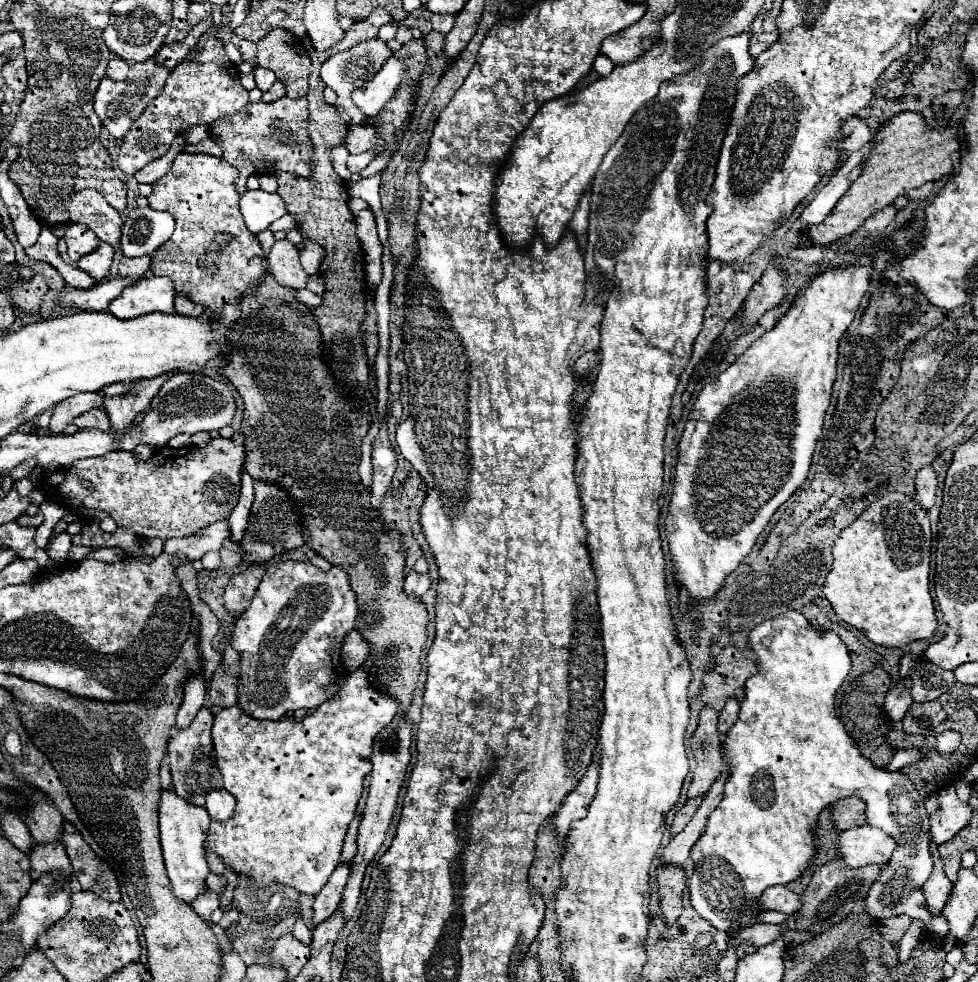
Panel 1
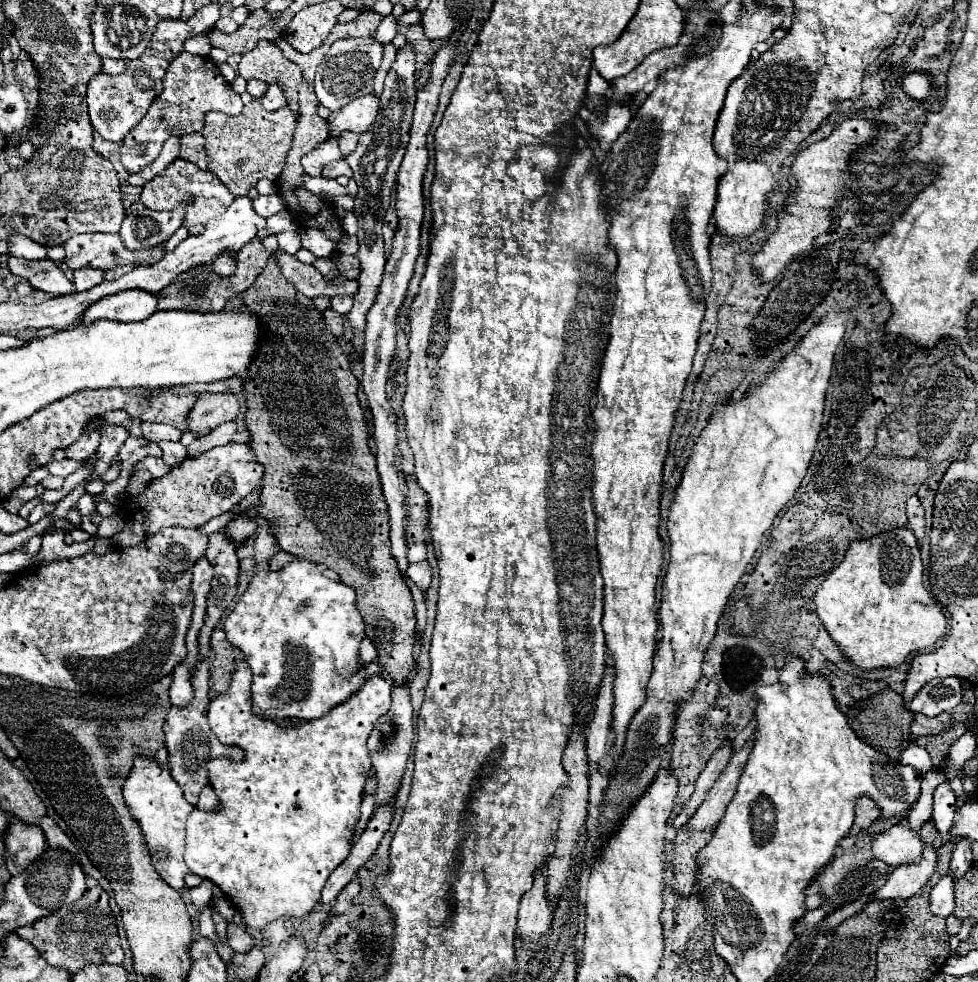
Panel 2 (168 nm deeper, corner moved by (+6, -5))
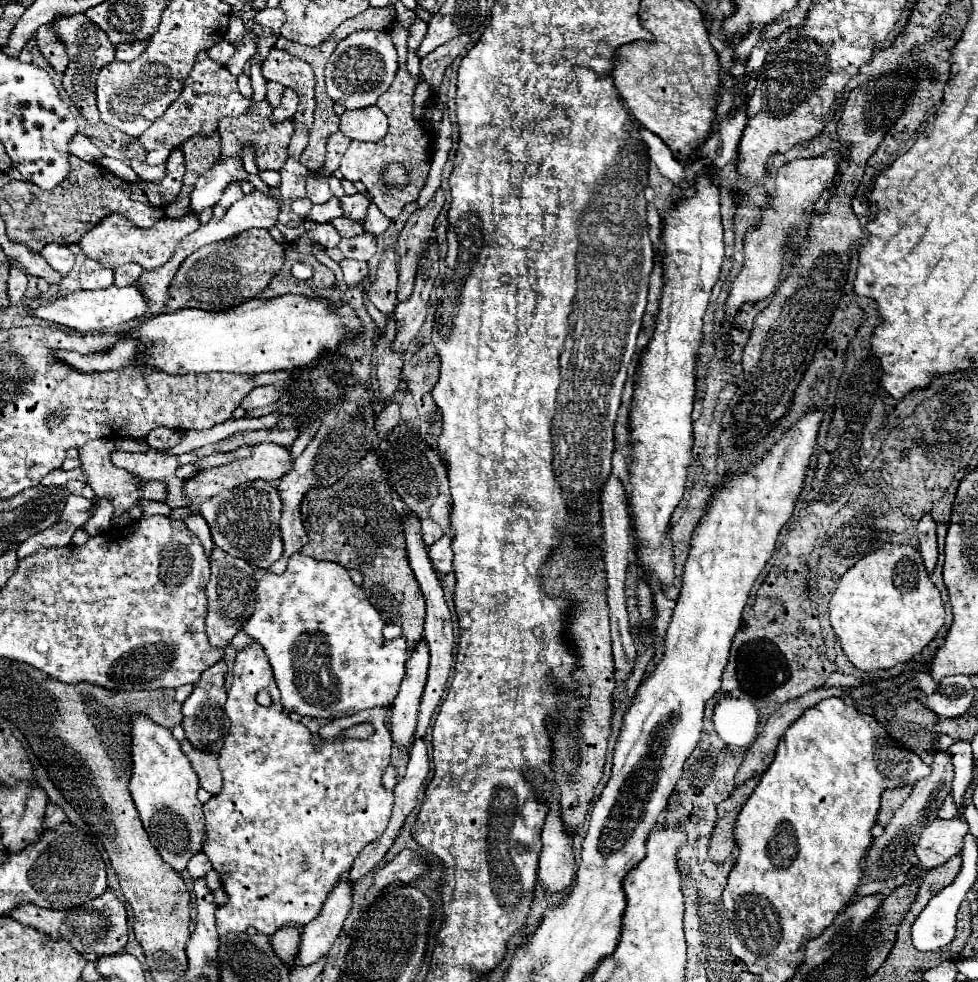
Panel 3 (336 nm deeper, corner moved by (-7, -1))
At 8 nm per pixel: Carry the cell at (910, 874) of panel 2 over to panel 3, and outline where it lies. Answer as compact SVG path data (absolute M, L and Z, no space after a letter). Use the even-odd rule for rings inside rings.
M947 795L945 801L943 801L943 807L941 807L941 811L939 811L939 819L951 819L953 815L957 815L957 805L955 805L953 797Z

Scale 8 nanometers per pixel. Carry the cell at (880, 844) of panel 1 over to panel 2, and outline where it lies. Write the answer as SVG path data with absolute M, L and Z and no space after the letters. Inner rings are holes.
M894 825L872 835L870 851L874 859L896 867L918 861L922 853L922 843L920 837L908 829L908 825Z

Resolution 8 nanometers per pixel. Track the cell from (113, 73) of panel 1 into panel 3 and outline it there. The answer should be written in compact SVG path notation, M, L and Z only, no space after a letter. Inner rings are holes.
M135 41L135 43L121 43L117 45L117 51L115 51L115 57L119 61L133 61L137 59L139 53L143 53L147 47L147 41Z

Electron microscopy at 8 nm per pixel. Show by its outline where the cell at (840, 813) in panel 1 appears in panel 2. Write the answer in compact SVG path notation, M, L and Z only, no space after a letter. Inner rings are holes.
M860 797L856 803L856 819L854 819L854 825L848 835L854 837L854 835L864 833L878 817L880 815L878 815L878 807L874 807L874 801L868 797Z

